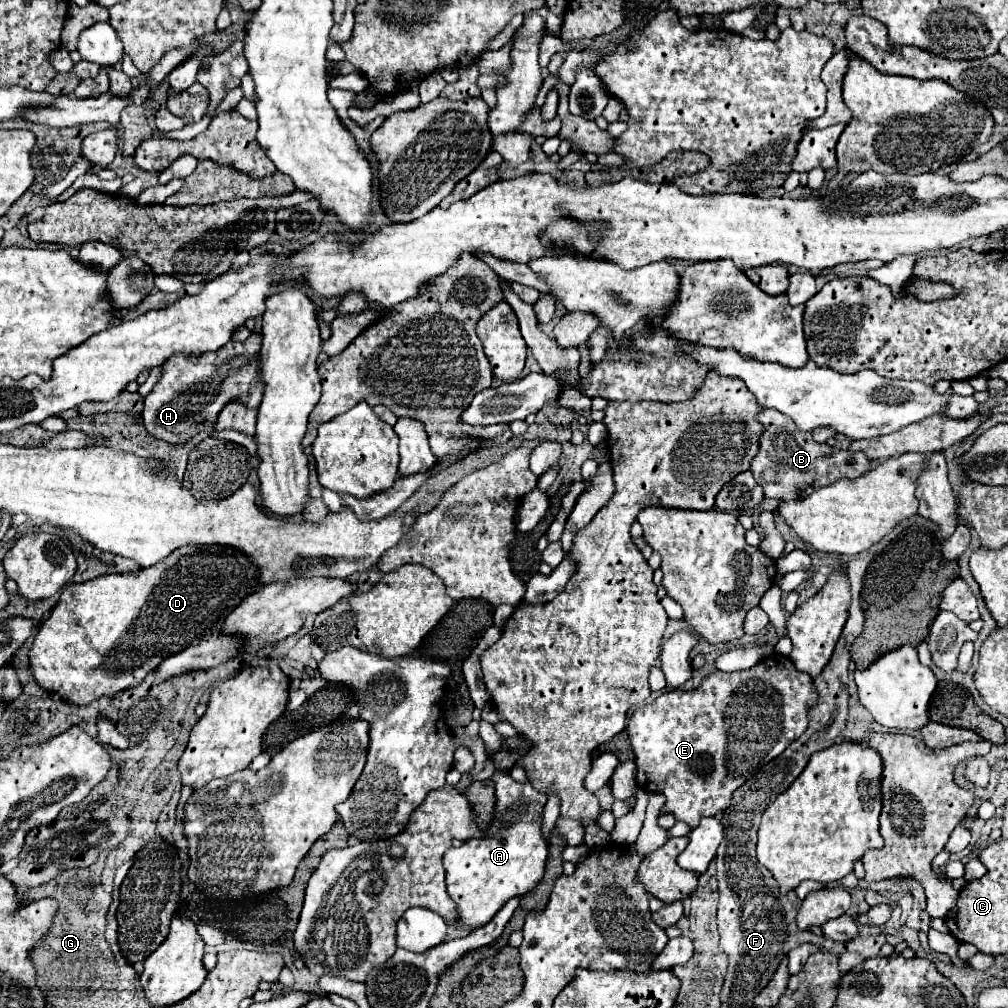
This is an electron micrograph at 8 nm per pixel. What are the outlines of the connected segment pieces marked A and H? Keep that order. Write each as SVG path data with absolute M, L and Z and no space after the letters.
M494 769L492 781L496 785L494 815L498 817L490 823L492 831L484 839L470 839L458 849L448 849L442 859L446 869L446 889L458 911L456 929L474 931L486 925L508 899L532 891L542 879L548 859L548 845L540 833L547 796L532 785L516 783L500 769Z
M252 333L244 343L234 343L234 341L226 343L226 347L222 347L222 351L210 351L206 355L192 355L190 359L186 359L186 355L174 355L174 359L168 359L162 367L164 371L162 371L160 381L154 385L154 389L144 399L142 423L146 425L148 433L152 437L164 439L168 443L184 443L190 439L190 425L212 427L216 423L216 417L222 411L222 407L232 399L242 401L248 409L258 409L260 401L262 401L262 391L264 391L262 379L258 377L260 345L262 345L260 333Z

